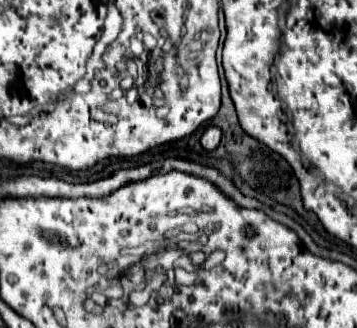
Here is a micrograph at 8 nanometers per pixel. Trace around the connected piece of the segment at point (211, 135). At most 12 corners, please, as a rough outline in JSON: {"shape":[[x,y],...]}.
{"shape":[[207,127],[201,137],[205,151],[215,151],[221,141],[221,129]]}

